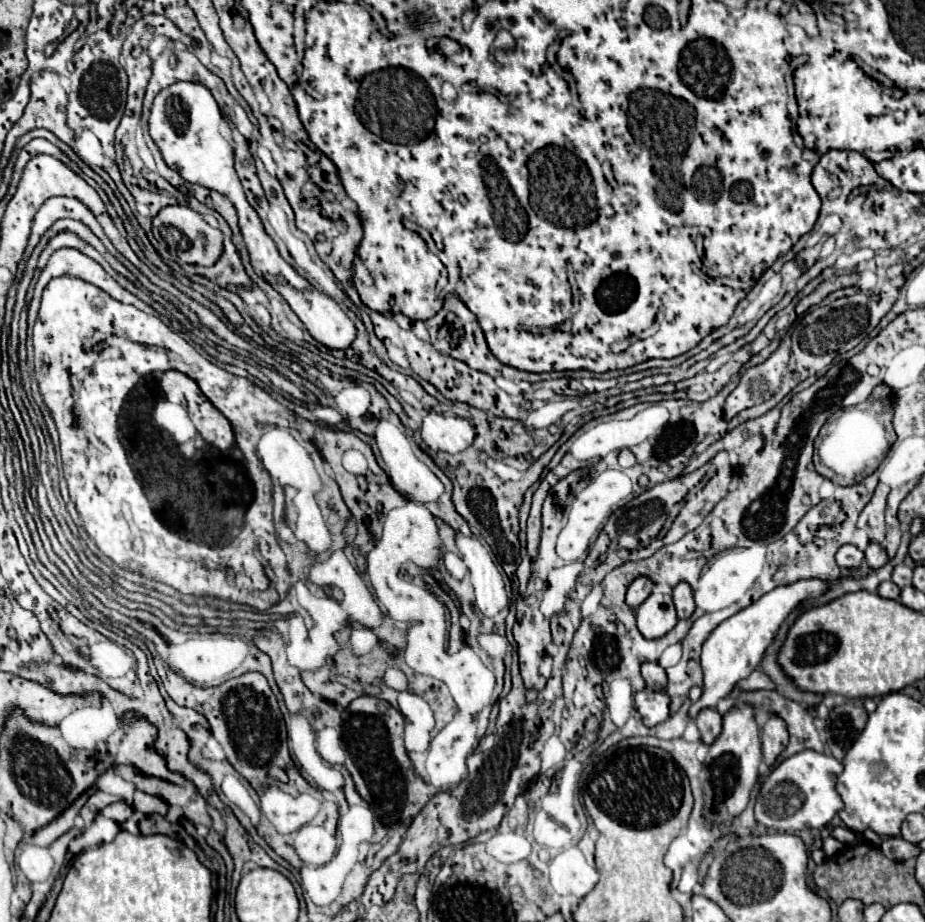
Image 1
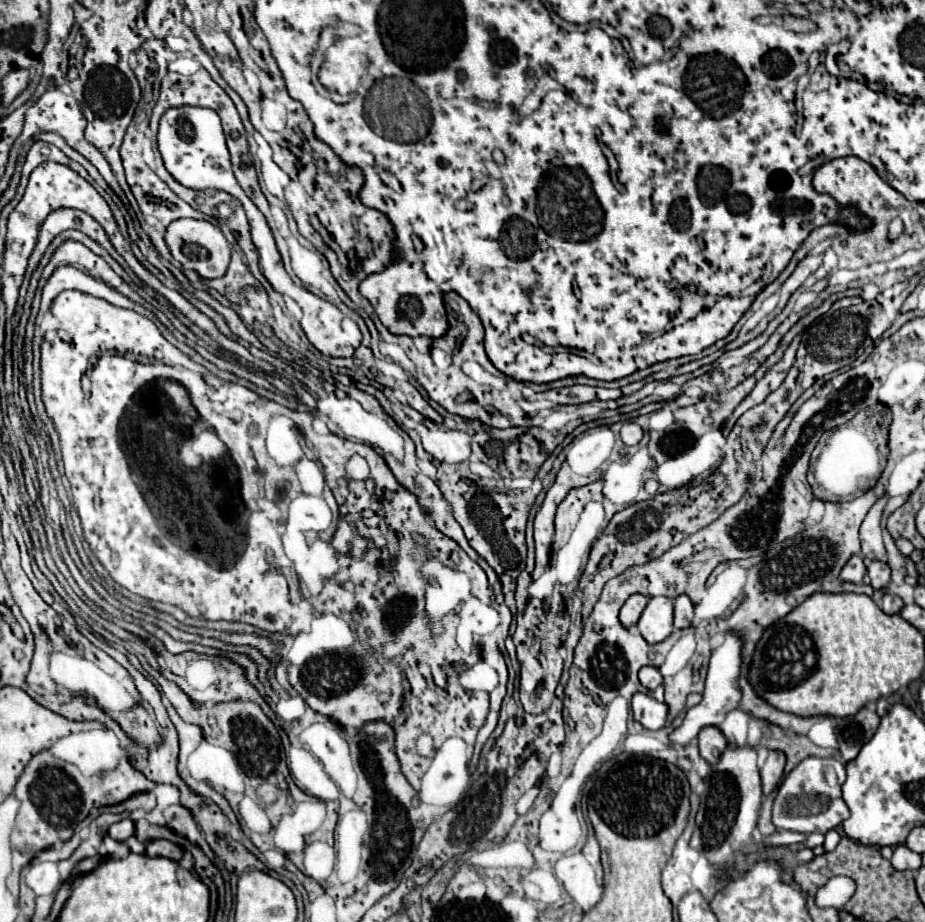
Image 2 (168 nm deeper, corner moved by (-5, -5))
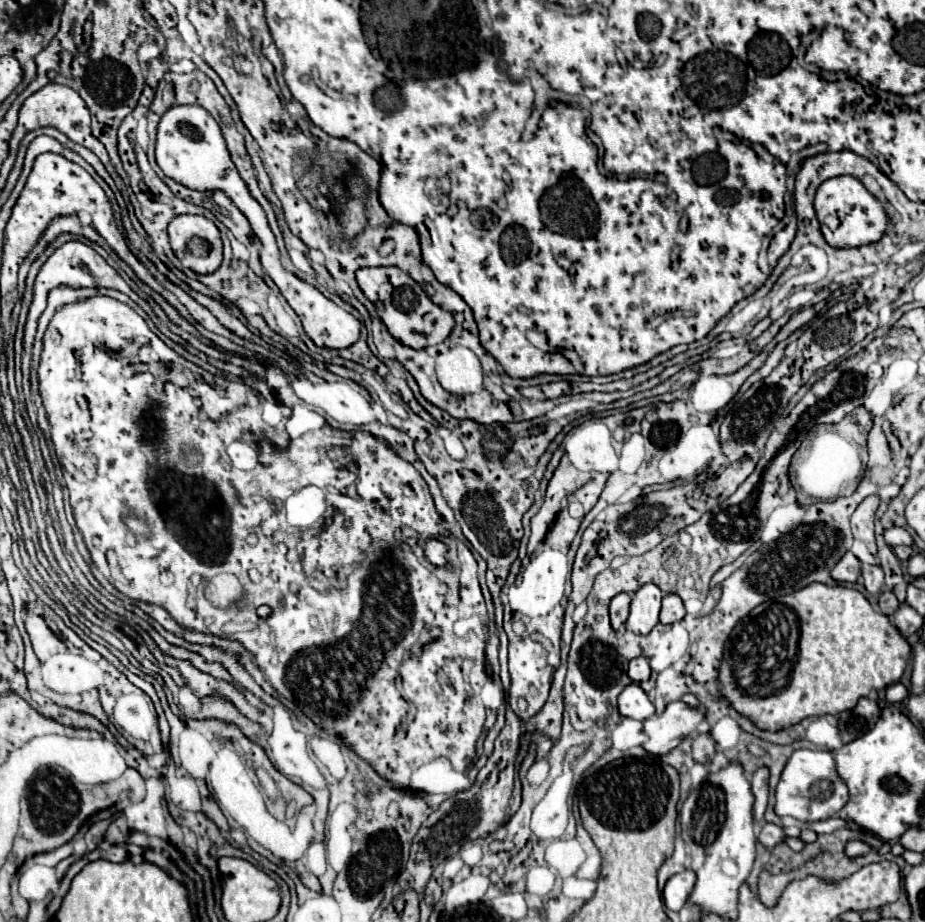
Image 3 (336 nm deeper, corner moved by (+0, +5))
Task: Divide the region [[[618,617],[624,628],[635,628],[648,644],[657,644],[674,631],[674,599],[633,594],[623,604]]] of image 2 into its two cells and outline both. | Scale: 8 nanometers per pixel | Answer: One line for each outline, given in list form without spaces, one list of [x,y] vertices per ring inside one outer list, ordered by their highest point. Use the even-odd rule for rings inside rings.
[[[633,594],[629,597],[623,604],[621,611],[618,613],[619,622],[626,629],[633,630],[635,628],[643,609],[647,606],[649,597],[644,596],[644,594]]]
[[[660,595],[649,597],[635,630],[648,644],[657,644],[674,631],[673,617],[674,599]]]

